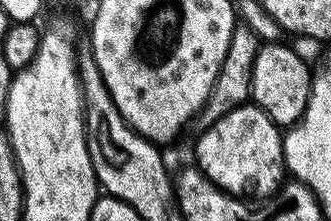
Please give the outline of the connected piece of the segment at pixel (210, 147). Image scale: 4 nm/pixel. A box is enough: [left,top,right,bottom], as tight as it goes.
[195,103,284,199]

